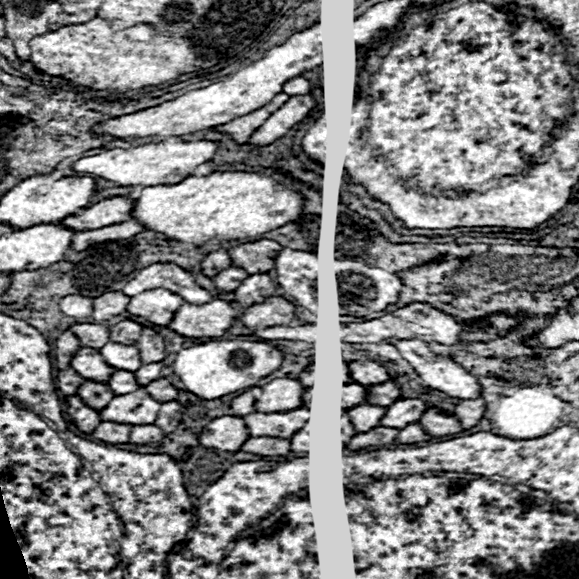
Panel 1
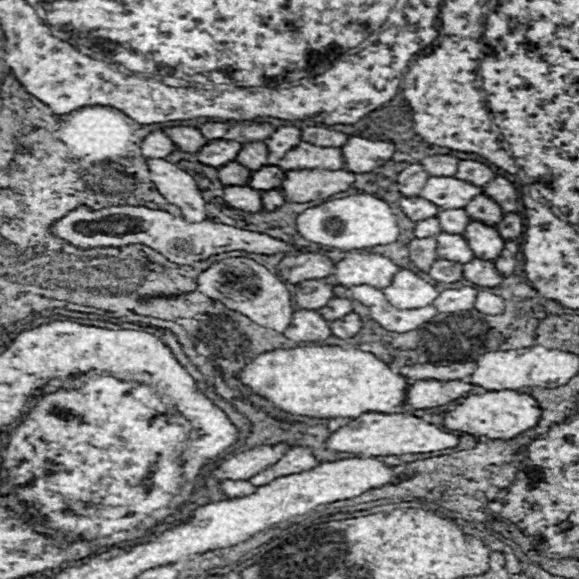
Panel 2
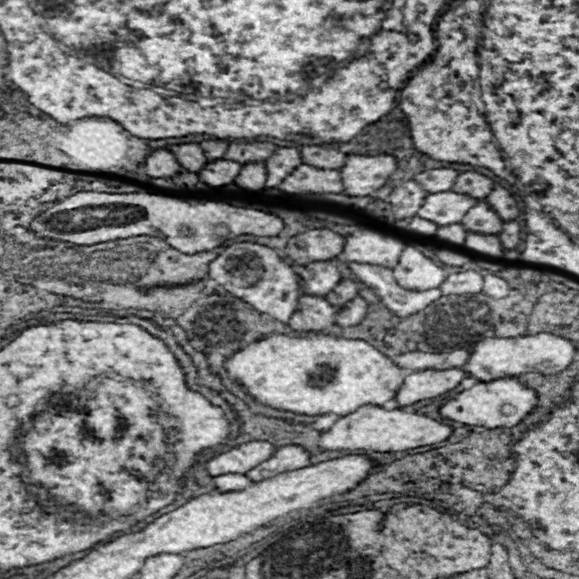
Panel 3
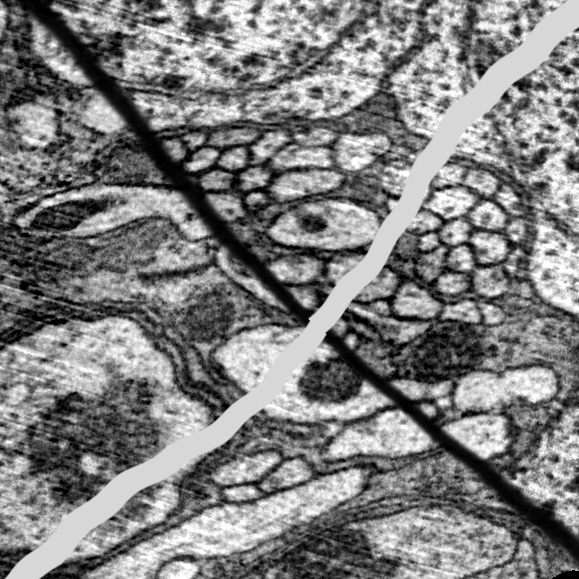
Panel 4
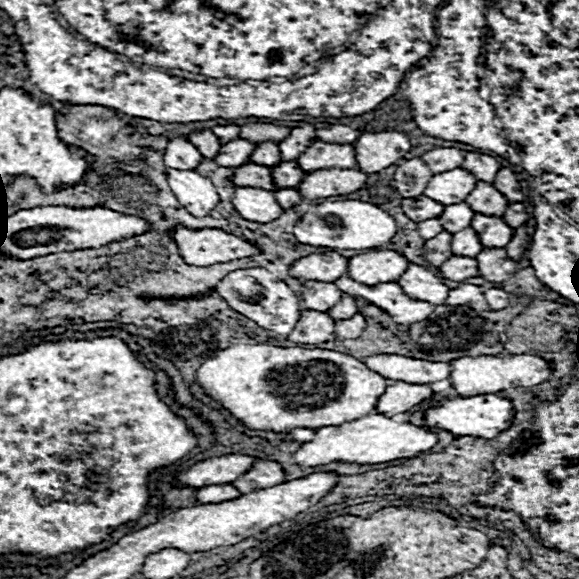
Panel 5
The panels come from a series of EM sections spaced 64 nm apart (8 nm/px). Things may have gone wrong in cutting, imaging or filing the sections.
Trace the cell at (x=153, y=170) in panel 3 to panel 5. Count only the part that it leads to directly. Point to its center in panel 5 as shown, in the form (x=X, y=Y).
(x=182, y=155)

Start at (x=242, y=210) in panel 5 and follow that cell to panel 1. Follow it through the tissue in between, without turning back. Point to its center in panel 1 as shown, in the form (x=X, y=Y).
(x=366, y=372)

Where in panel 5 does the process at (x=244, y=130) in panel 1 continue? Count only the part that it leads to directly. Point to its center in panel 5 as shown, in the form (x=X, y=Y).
(x=264, y=474)

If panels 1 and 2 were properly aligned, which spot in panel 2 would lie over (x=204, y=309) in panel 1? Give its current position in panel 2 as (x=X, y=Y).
(x=361, y=282)

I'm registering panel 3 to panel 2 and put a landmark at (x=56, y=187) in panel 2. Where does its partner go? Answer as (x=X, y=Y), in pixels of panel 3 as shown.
(x=58, y=179)

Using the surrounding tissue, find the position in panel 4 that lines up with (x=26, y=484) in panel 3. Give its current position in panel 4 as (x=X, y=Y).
(x=22, y=477)

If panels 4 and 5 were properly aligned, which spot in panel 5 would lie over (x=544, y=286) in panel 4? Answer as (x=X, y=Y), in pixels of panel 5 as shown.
(x=545, y=274)

